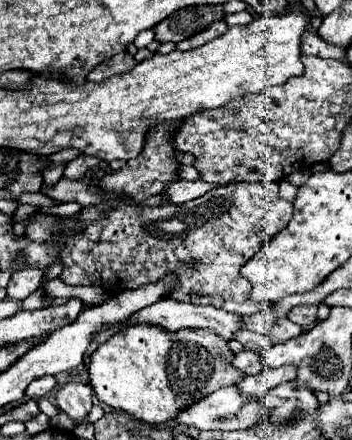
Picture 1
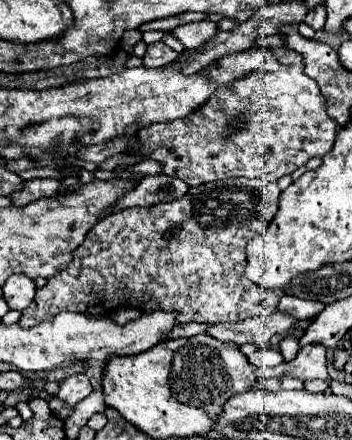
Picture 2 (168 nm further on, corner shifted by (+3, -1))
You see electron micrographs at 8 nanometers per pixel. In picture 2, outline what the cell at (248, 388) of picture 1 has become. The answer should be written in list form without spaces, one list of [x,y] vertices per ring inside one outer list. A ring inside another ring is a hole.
[[[320,344],[304,346],[292,362],[282,362],[274,368],[260,370],[256,388],[264,388],[266,378],[282,378],[282,376],[292,376],[292,378],[298,378],[298,380],[304,380],[304,382],[314,380],[314,378],[330,380],[326,366],[328,366],[328,358],[326,358],[324,346],[320,346]]]

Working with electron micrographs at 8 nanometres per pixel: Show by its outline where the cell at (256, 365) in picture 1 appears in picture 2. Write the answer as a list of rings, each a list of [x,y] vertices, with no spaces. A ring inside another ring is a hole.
[[[270,346],[258,348],[256,352],[252,352],[252,354],[248,356],[248,360],[250,360],[250,364],[252,364],[256,370],[262,370],[262,368],[266,368],[266,366],[278,366],[280,362],[284,362],[280,350],[270,348]]]

